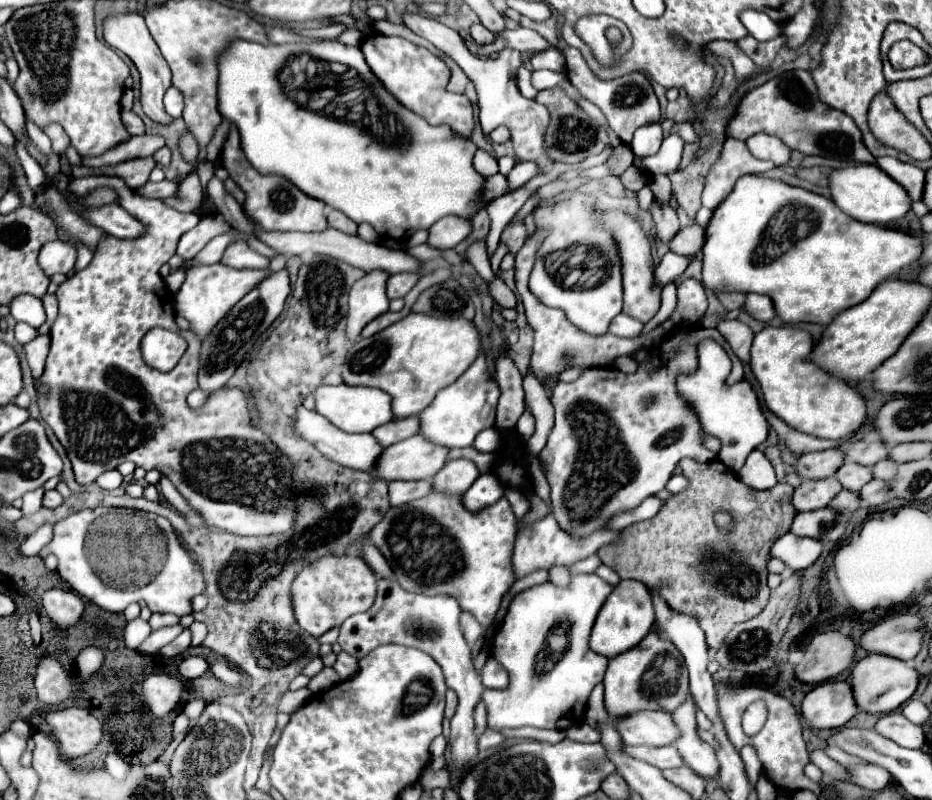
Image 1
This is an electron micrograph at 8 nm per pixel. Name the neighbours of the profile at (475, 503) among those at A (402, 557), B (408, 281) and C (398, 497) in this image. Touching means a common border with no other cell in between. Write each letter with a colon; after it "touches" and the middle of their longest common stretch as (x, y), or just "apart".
A: touches (480, 508)
B: apart
C: apart

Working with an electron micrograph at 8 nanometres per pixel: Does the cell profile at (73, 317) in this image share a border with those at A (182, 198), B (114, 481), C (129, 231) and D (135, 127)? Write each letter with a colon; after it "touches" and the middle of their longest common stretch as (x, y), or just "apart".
A: touches (175, 208)
B: touches (104, 472)
C: touches (136, 219)
D: apart

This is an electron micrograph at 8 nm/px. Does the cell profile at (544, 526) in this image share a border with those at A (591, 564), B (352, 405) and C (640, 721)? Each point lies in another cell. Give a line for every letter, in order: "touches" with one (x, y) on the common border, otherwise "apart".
A: touches (583, 558)
B: apart
C: apart

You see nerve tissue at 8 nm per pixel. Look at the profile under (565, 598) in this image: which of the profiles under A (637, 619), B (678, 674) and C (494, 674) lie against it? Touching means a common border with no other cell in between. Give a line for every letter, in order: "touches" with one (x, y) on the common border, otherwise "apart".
A: touches (593, 625)
B: touches (605, 670)
C: touches (505, 670)

